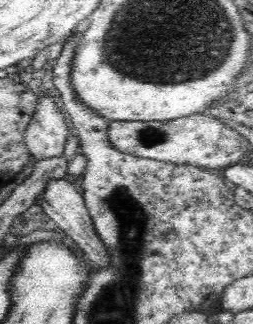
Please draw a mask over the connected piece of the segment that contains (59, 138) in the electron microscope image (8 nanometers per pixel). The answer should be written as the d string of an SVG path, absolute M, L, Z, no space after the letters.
M48 95L38 96L37 110L24 130L25 146L31 159L54 157L63 153L69 128L65 114L57 108L55 99Z

